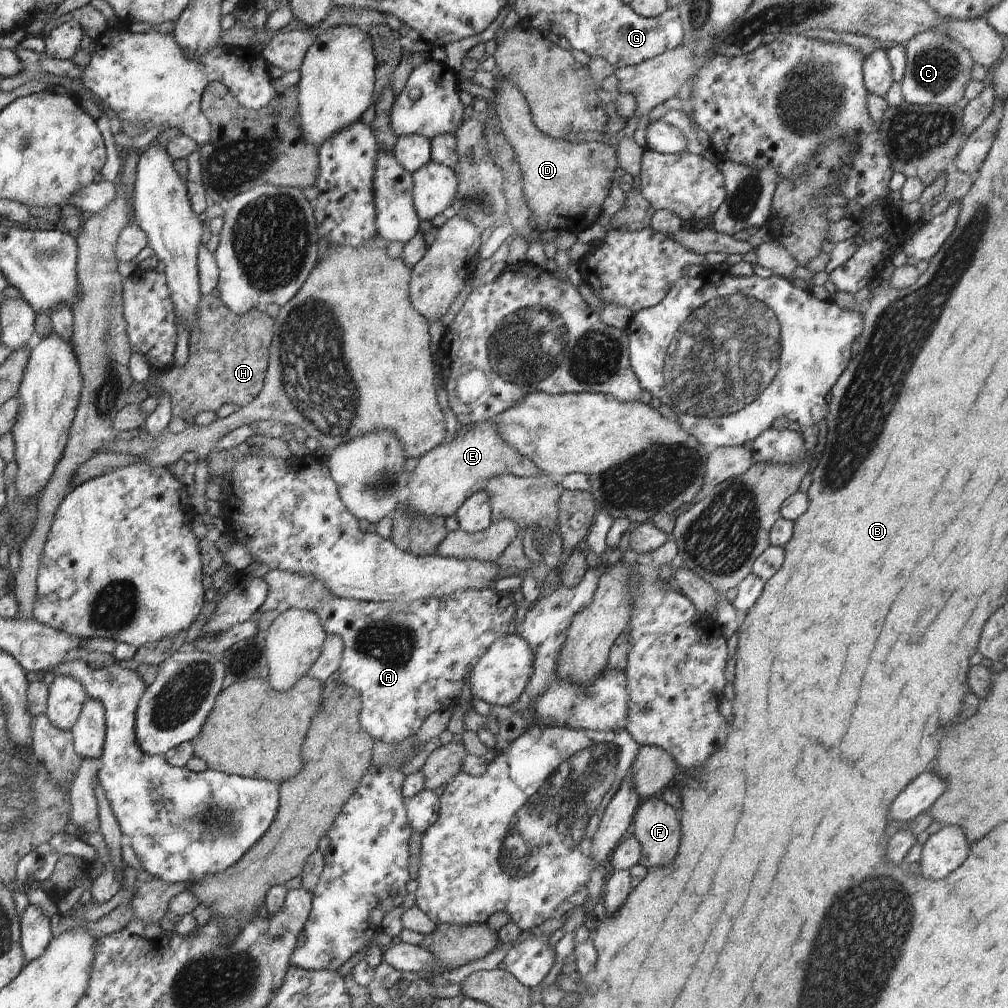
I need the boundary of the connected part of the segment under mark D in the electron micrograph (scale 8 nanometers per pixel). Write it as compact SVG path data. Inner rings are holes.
M506 78L497 84L494 101L502 132L519 162L523 191L531 214L534 212L537 226L546 224L561 232L578 233L597 222L602 204L619 174L617 150L610 144L598 141L574 143L553 139L540 132L533 123L524 95ZM590 157L598 157L596 164L590 162Z

